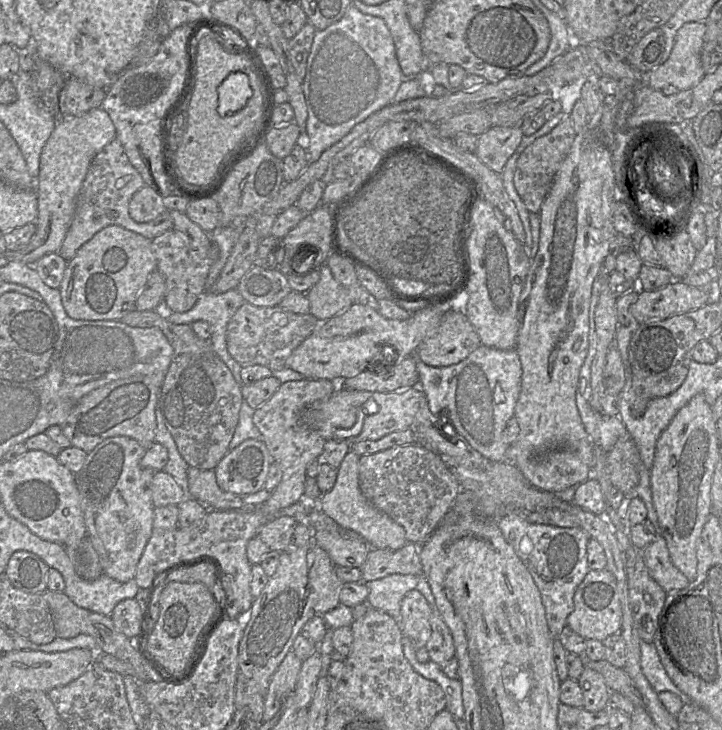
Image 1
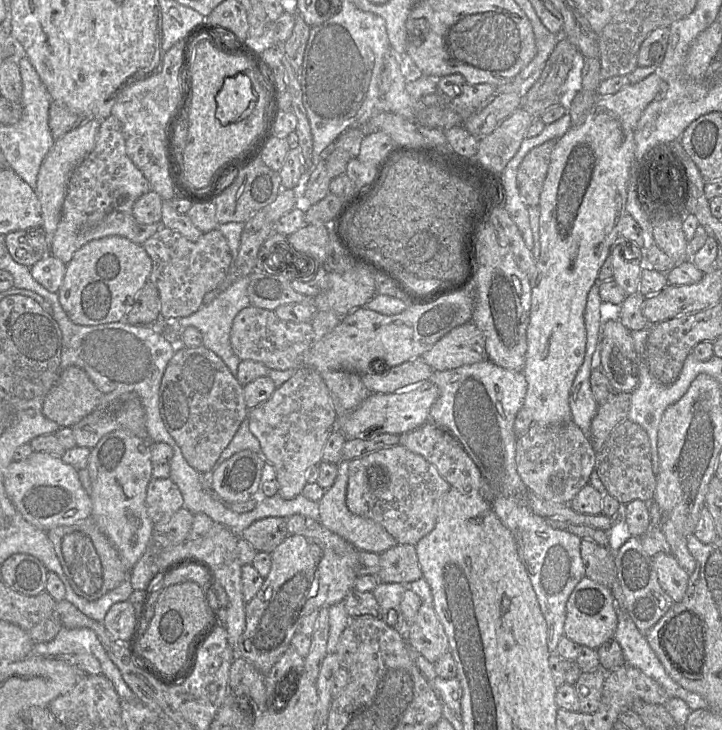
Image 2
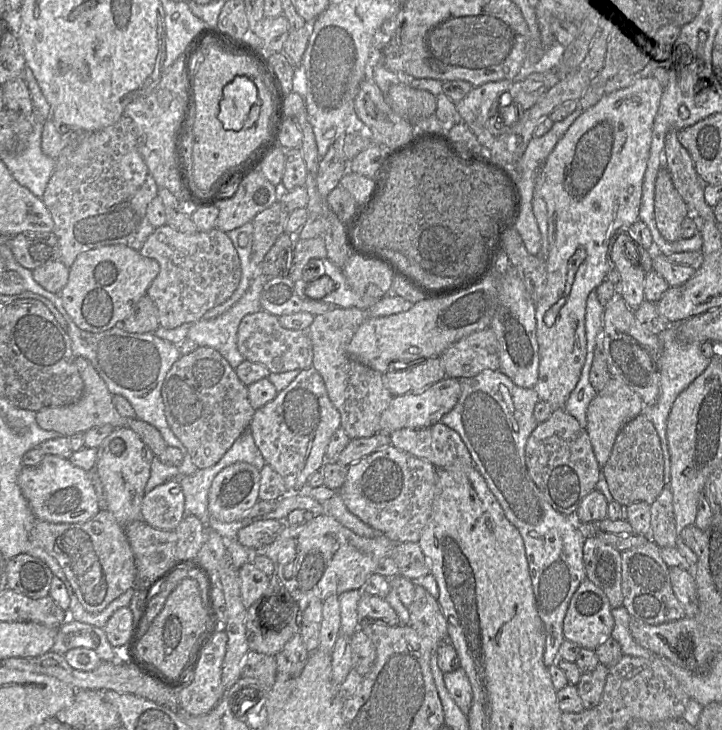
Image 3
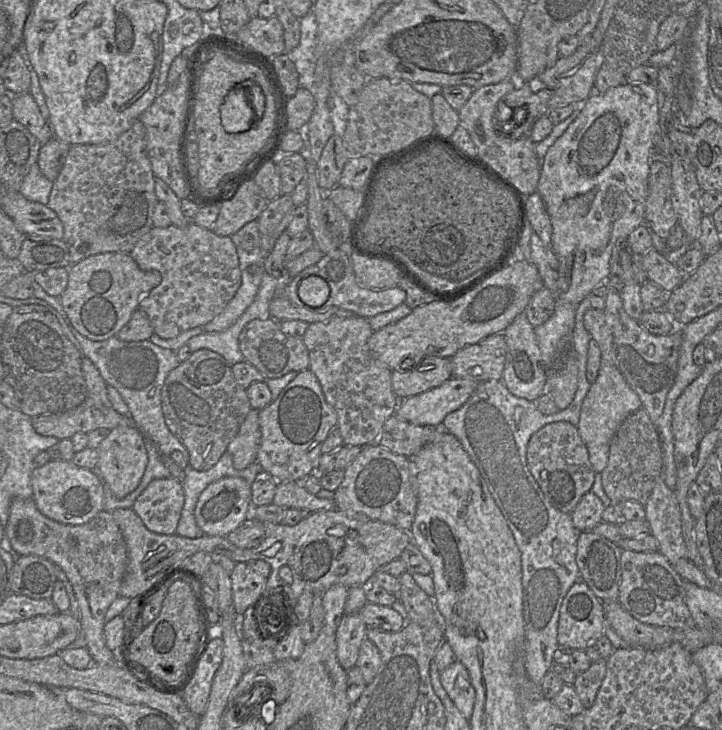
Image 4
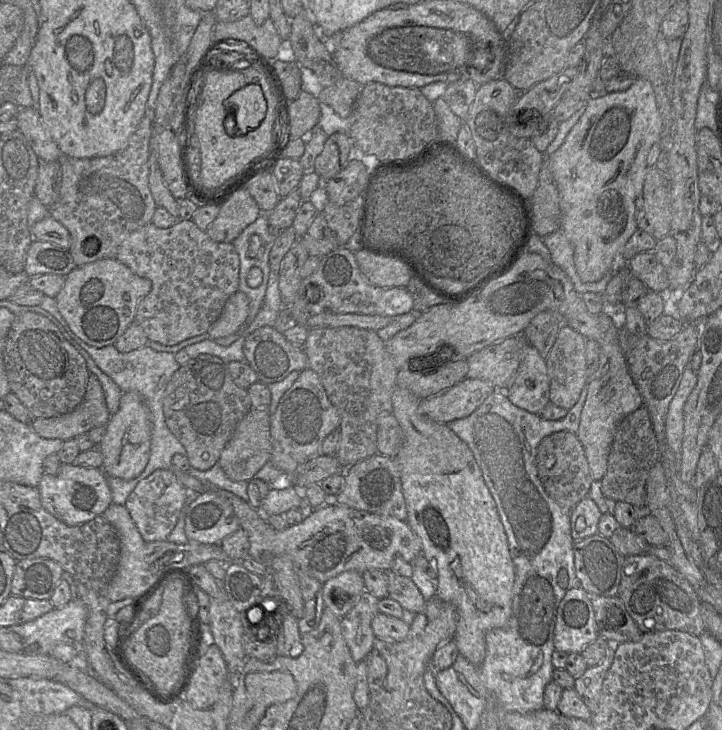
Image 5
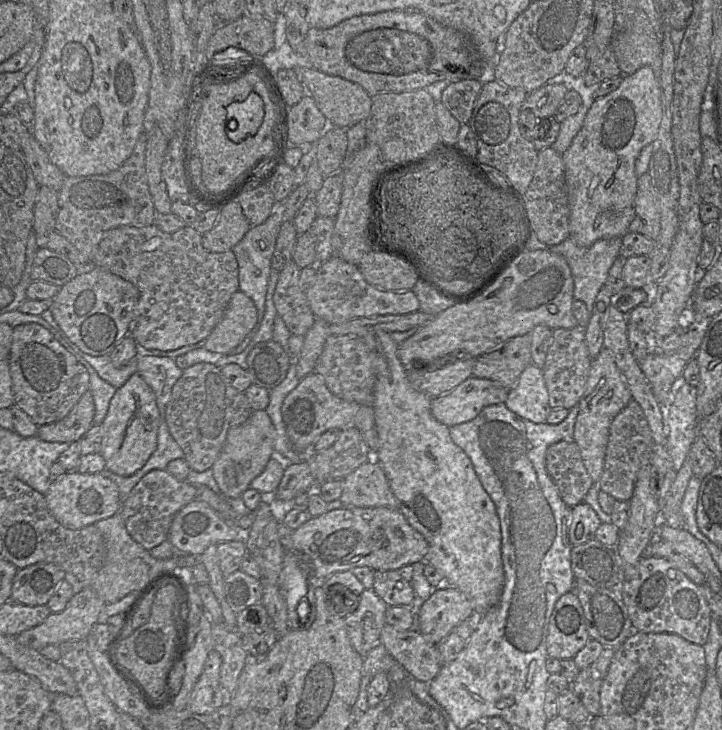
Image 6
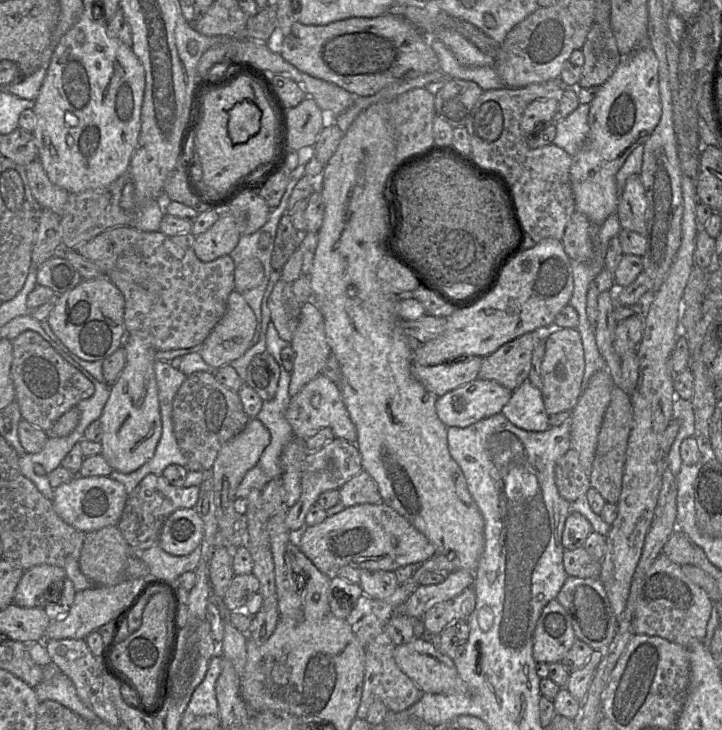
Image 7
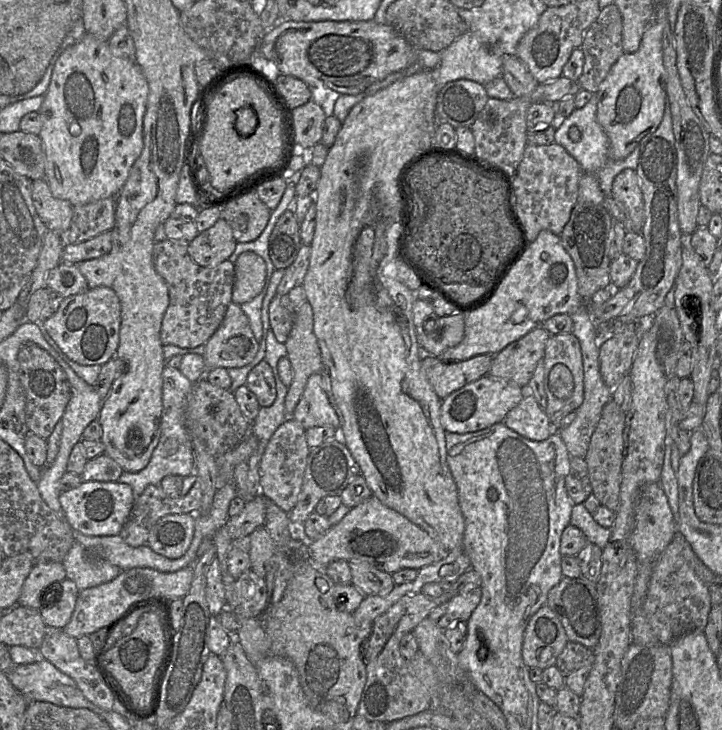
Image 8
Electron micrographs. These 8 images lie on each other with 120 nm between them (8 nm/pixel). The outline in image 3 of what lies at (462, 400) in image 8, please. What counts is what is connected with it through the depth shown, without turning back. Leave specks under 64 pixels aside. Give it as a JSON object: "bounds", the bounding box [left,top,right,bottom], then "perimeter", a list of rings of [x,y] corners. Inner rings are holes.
{"bounds":[380,377,460,434],"perimeter":[[[445,377],[431,386],[417,392],[393,396],[380,417],[380,432],[390,434],[402,428],[420,429],[431,426],[447,414],[458,402],[460,384],[456,378]]]}

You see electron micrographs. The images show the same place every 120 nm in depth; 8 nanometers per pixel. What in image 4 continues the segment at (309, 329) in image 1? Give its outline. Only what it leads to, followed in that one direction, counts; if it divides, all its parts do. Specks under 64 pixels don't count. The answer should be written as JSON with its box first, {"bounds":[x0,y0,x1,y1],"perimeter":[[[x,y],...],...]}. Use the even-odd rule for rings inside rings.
{"bounds":[239,317,309,379],"perimeter":[[[272,317],[266,320],[254,319],[241,331],[239,348],[246,362],[253,365],[266,379],[276,379],[290,371],[303,371],[309,368],[309,353],[303,339],[283,333],[280,322]]]}

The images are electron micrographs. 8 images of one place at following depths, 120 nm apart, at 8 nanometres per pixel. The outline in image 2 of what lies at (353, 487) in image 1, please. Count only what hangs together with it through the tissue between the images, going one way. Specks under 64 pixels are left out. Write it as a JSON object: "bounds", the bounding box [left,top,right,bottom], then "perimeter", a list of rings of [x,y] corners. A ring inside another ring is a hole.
{"bounds":[318,459,398,554],"perimeter":[[[342,459],[338,464],[338,473],[334,484],[325,491],[318,502],[320,523],[331,532],[339,535],[356,549],[381,554],[398,543],[379,523],[352,513],[346,504],[346,491],[349,479],[349,461]]]}

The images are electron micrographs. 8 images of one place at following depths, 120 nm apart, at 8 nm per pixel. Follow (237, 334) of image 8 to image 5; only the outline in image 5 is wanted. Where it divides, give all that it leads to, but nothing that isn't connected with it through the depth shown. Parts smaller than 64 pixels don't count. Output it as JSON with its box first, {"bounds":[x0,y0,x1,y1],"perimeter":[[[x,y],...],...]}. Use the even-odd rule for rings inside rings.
{"bounds":[208,290,250,339],"perimeter":[[[239,290],[226,301],[221,314],[208,330],[208,339],[230,336],[237,332],[250,313],[250,301],[247,295]]]}

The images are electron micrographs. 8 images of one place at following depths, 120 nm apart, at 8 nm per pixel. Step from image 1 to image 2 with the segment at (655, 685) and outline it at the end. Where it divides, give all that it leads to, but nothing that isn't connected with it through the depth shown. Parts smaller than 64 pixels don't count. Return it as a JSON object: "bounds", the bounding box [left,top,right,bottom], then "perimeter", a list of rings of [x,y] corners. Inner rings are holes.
{"bounds":[613,606,706,711],"perimeter":[[[616,606],[617,627],[613,639],[622,648],[627,665],[640,670],[660,684],[669,697],[682,699],[691,711],[706,709],[706,701],[698,694],[677,684],[665,671],[655,652],[624,608]]]}

